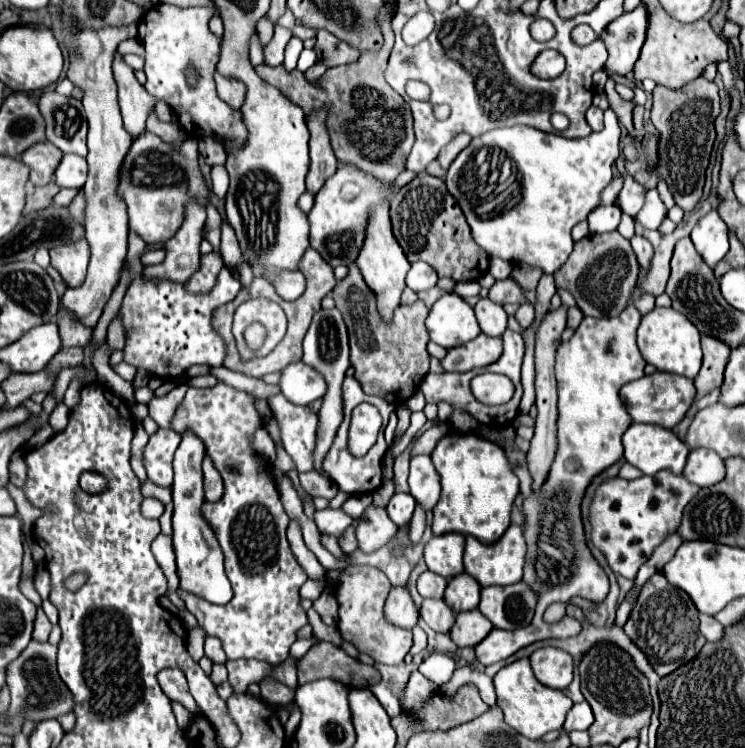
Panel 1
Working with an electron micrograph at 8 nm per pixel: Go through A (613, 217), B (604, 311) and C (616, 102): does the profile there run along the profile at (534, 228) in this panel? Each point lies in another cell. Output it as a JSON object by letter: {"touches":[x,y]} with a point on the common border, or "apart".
{"A":{"touches":[593,211]},"B":{"touches":[566,258]},"C":{"touches":[617,119]}}

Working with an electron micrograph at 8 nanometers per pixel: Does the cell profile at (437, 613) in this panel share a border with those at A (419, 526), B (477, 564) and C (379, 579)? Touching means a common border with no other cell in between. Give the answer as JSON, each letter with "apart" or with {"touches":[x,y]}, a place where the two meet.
{"A":"apart","B":"apart","C":"apart"}

